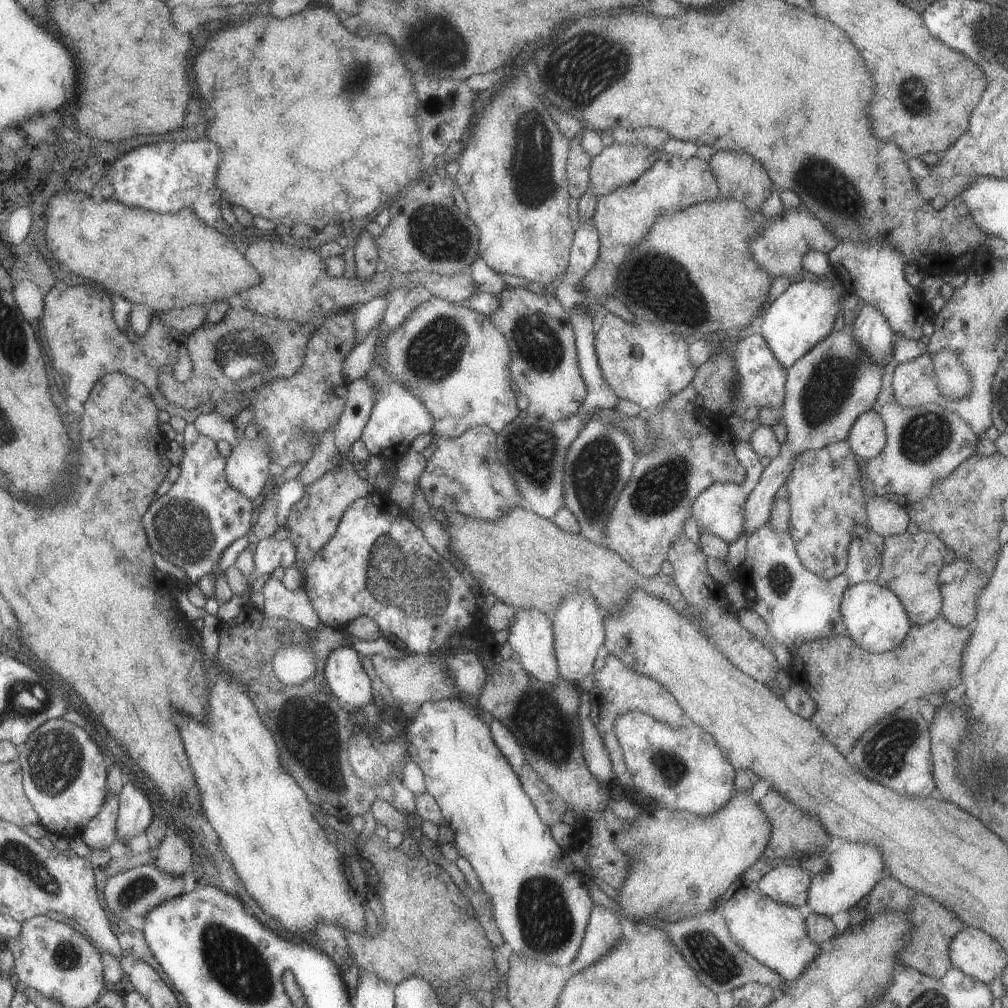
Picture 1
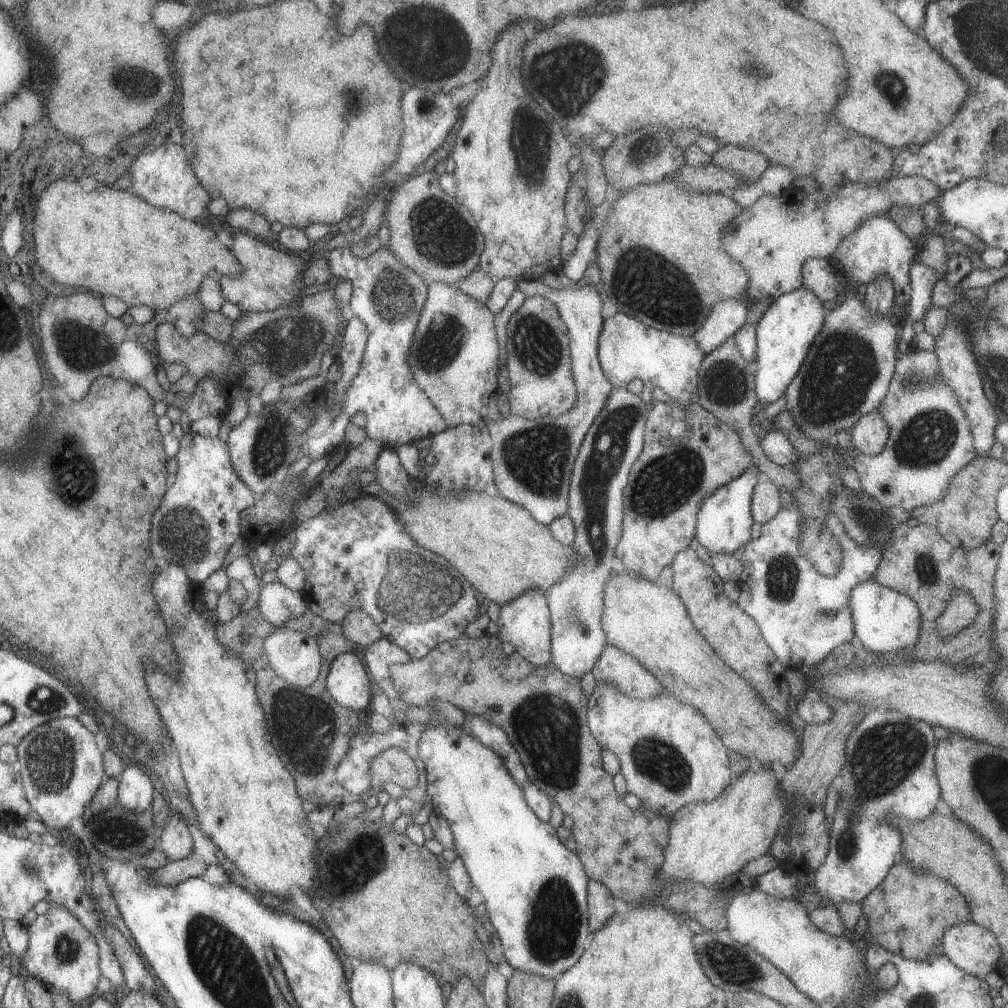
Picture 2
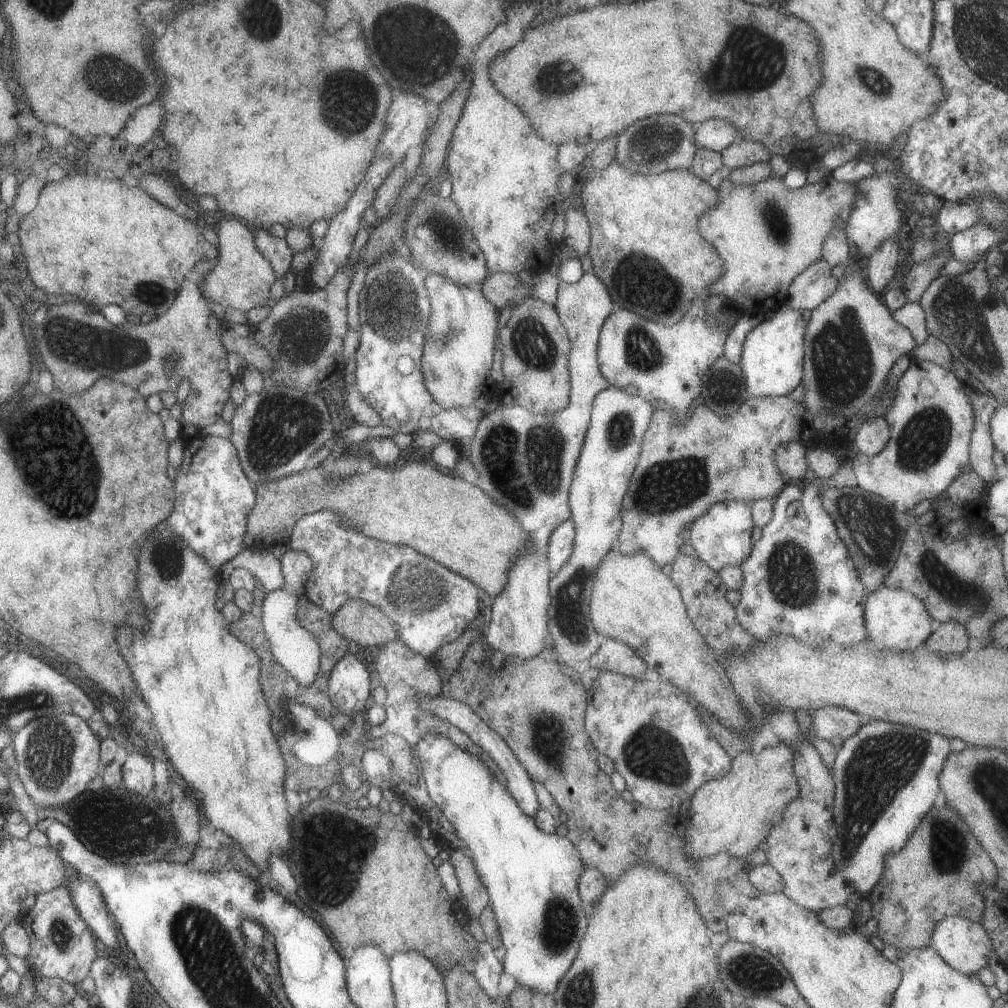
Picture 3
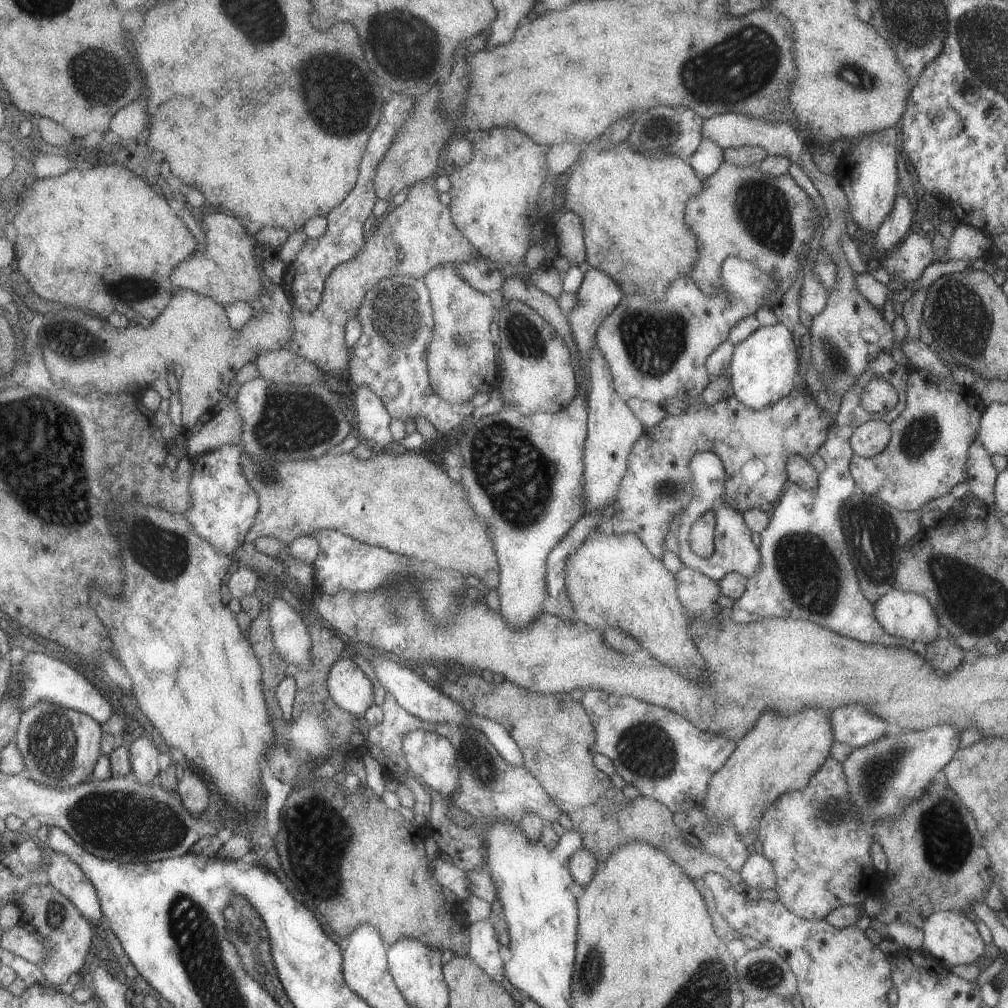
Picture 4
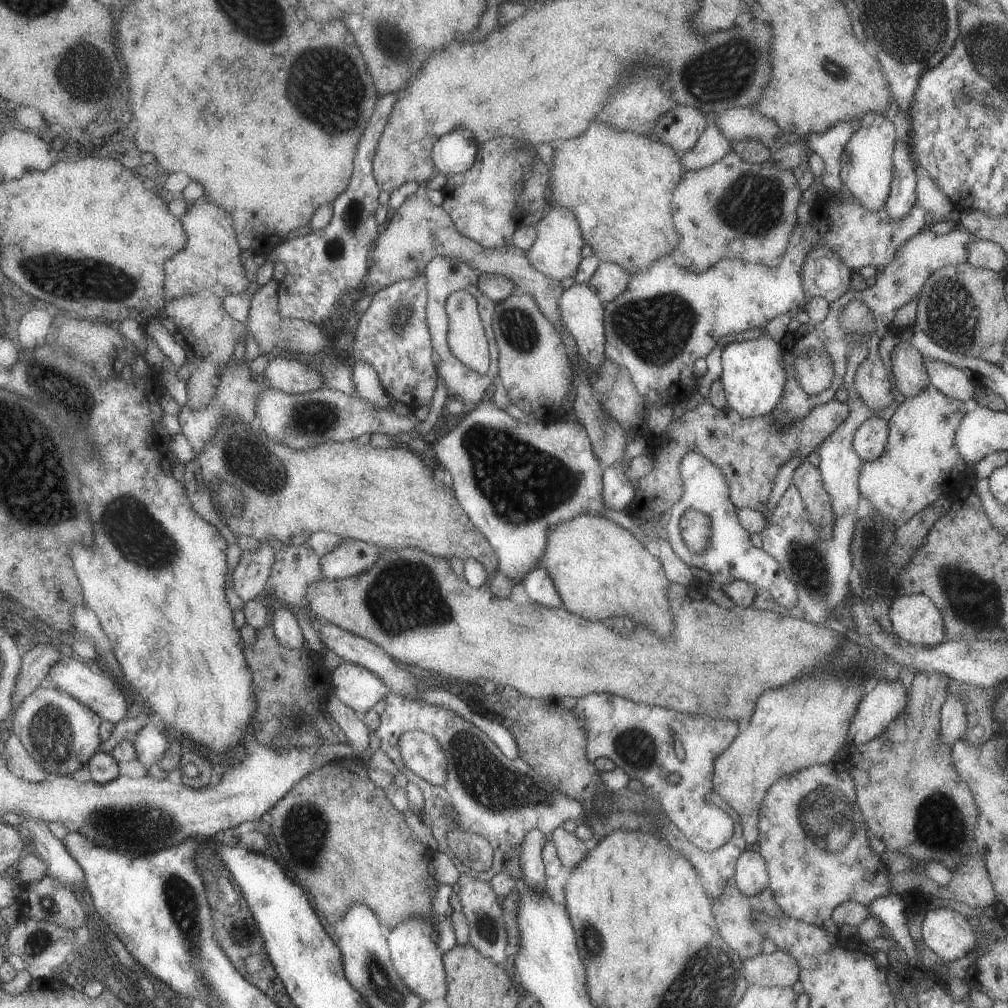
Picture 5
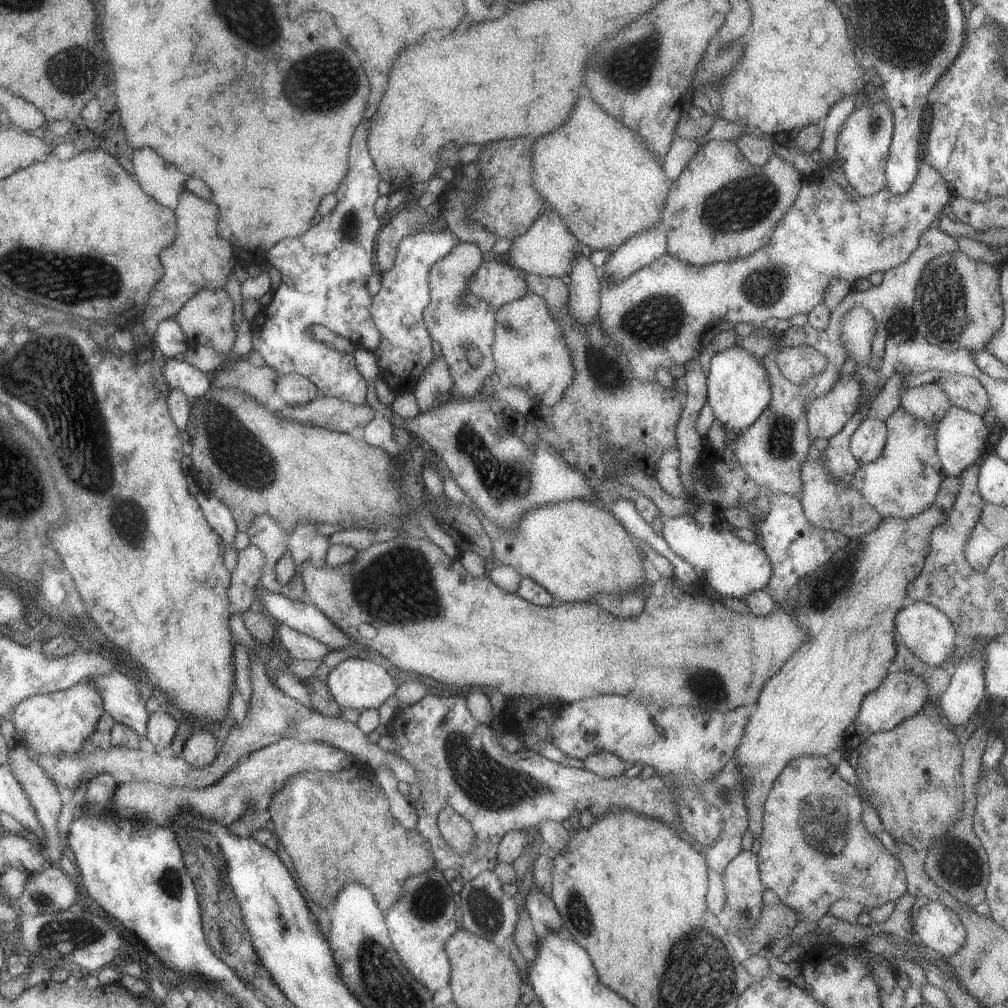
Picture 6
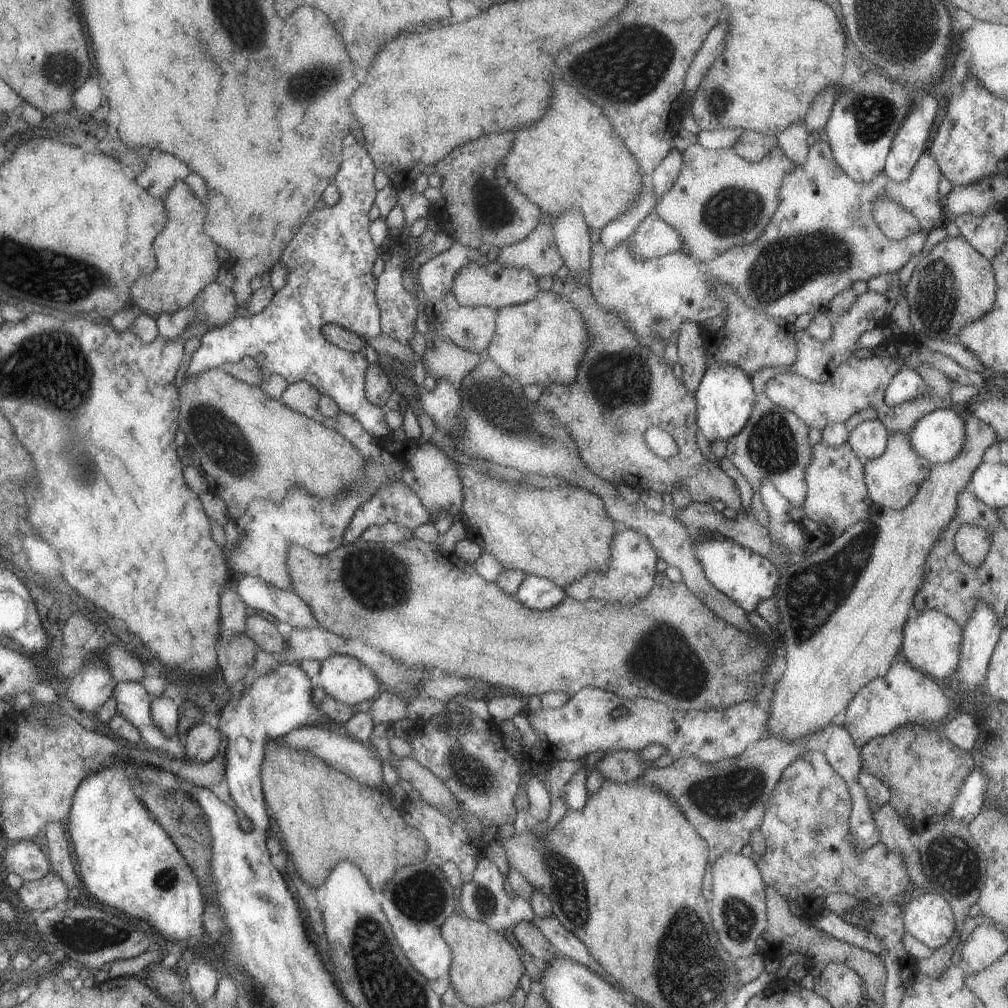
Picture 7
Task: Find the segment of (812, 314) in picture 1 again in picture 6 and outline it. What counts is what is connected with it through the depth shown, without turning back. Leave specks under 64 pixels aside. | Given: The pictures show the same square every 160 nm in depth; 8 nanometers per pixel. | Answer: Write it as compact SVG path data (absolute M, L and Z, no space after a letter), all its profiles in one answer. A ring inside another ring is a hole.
M739 345L727 347L710 358L706 376L706 402L713 411L714 418L721 422L725 430L741 433L760 414L770 401L770 382L764 364L750 355Z

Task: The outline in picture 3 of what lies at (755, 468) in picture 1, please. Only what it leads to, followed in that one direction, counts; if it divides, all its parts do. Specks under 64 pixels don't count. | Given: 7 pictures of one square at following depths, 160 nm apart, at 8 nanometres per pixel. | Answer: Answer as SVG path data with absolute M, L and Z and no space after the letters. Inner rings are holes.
M724 501L713 504L705 514L699 516L687 528L689 532L689 544L695 550L697 557L710 569L715 572L719 571L723 566L737 566L745 561L749 556L753 547L751 542L751 532L754 523L750 514L750 505L744 501Z

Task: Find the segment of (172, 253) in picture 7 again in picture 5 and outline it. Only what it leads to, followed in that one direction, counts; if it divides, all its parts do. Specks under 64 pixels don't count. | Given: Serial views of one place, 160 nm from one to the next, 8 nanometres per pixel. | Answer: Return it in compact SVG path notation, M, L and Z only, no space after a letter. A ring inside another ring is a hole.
M199 200L188 204L185 215L179 220L186 234L186 245L163 263L165 302L190 294L214 294L221 299L227 294L243 293L250 282L239 261L241 248L232 227L232 216L213 204L201 204Z

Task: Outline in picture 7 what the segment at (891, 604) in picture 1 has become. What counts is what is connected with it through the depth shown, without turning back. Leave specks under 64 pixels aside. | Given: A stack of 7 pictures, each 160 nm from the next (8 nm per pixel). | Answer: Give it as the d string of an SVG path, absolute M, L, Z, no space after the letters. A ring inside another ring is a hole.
M938 610L911 612L902 628L903 656L911 667L919 669L932 679L951 679L956 671L962 639L962 628Z

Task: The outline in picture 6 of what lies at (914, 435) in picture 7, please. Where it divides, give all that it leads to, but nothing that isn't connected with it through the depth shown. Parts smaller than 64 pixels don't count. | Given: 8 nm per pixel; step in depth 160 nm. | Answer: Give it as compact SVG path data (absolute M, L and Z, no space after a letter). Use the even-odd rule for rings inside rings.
M950 405L947 412L937 422L936 428L936 451L943 472L947 476L958 478L960 472L975 464L975 460L985 452L986 447L989 447L987 441L989 435L990 430L982 416Z

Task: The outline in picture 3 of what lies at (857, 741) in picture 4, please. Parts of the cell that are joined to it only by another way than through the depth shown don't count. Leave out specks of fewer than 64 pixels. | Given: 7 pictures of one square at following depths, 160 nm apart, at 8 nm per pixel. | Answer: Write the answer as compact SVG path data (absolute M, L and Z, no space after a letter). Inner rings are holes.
M837 706L820 707L809 714L812 732L834 748L840 748L862 726L856 713Z

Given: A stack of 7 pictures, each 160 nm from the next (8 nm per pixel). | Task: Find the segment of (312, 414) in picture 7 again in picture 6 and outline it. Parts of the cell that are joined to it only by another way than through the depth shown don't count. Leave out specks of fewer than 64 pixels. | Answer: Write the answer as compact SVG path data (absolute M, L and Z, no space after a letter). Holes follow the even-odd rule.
M279 373L274 382L276 393L287 405L300 405L319 396L318 388L304 376L297 373Z

